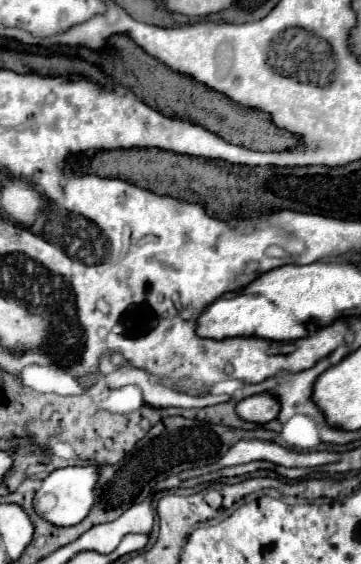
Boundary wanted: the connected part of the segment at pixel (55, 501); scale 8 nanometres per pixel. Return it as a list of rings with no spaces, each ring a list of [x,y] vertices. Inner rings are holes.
[[[85,465],[85,467],[63,467],[53,471],[41,485],[41,489],[35,493],[35,511],[47,519],[53,525],[59,527],[69,527],[81,523],[87,515],[89,509],[95,505],[95,485],[99,477],[99,467],[95,465]]]

